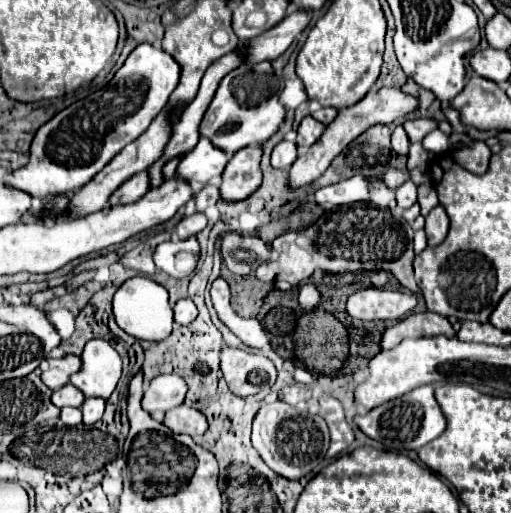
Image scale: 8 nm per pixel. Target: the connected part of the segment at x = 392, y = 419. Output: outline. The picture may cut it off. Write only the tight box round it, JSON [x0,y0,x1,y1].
[354,385,446,451]

